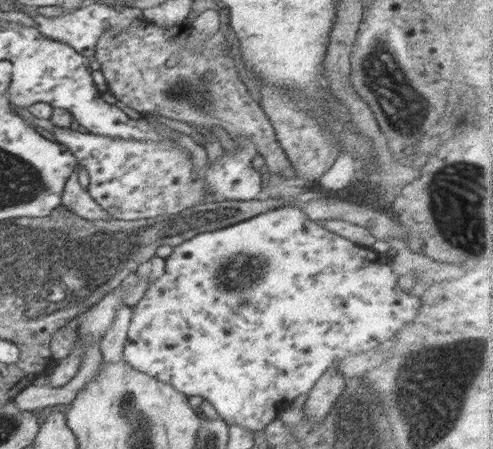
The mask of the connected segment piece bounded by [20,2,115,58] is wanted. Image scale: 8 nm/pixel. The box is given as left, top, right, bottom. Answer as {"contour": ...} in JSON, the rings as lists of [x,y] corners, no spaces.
{"contour":[[[95,2],[84,8],[80,7],[74,12],[64,12],[60,16],[55,16],[54,18],[46,18],[41,14],[33,14],[35,7],[30,5],[25,6],[20,11],[26,12],[38,23],[38,30],[46,38],[63,42],[71,46],[78,54],[92,58],[95,54],[95,46],[99,38],[107,31],[107,27],[110,27],[108,21],[112,18],[115,9],[105,4]]]}

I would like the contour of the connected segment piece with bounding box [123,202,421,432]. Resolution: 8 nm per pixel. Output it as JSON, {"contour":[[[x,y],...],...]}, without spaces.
{"contour":[[[285,202],[282,208],[278,210],[267,211],[266,213],[261,213],[250,220],[244,220],[244,222],[238,222],[228,228],[221,228],[214,230],[212,232],[203,232],[202,234],[197,234],[189,240],[181,242],[176,248],[173,248],[170,256],[165,258],[165,271],[154,284],[149,285],[149,290],[144,293],[144,296],[137,302],[137,304],[132,307],[132,314],[130,325],[128,328],[128,333],[126,336],[126,343],[123,347],[123,359],[124,362],[132,366],[134,370],[139,371],[140,373],[146,373],[150,376],[157,378],[161,382],[164,382],[164,385],[171,385],[175,390],[178,390],[181,394],[184,394],[186,397],[197,396],[208,401],[216,410],[216,412],[223,418],[224,422],[229,425],[240,425],[241,427],[246,427],[252,432],[255,430],[262,430],[269,422],[272,422],[274,419],[278,418],[280,414],[289,408],[291,403],[302,396],[303,394],[309,394],[310,390],[316,385],[316,380],[319,380],[321,374],[324,374],[328,367],[332,367],[332,363],[338,363],[340,360],[350,359],[352,364],[359,365],[360,360],[370,351],[372,348],[376,348],[380,342],[386,342],[390,340],[406,322],[413,320],[418,314],[418,309],[421,308],[420,297],[411,297],[409,294],[398,285],[398,275],[395,275],[392,269],[390,268],[391,259],[387,257],[386,254],[382,254],[379,250],[375,250],[371,253],[369,249],[364,247],[356,246],[352,244],[348,239],[337,235],[336,233],[330,232],[323,226],[322,222],[316,219],[309,219],[302,209],[298,209],[293,206],[290,202]]]}

